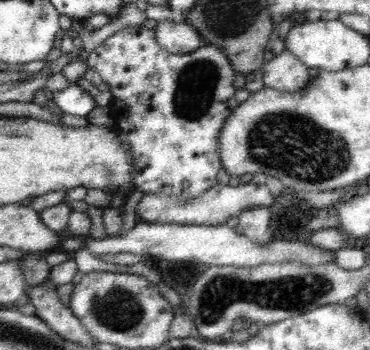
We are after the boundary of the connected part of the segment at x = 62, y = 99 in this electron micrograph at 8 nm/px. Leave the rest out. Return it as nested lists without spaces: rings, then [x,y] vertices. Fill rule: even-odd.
[[[71,83],[60,92],[53,92],[54,102],[65,114],[87,118],[92,110],[98,109],[95,98],[77,83]]]

